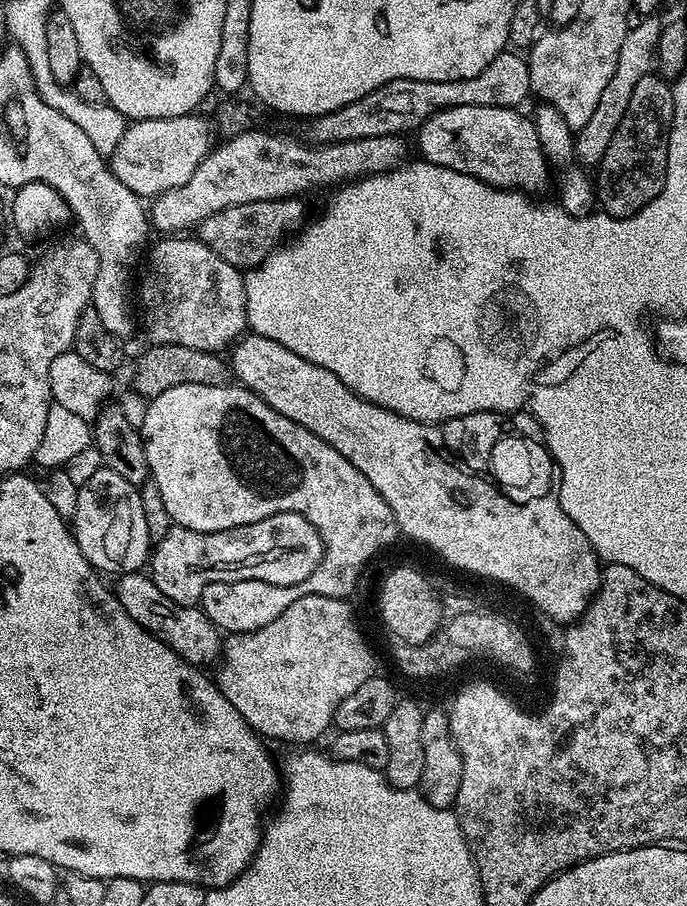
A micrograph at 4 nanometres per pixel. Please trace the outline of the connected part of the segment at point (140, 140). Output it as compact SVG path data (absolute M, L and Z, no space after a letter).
M189 114L129 123L122 134L122 142L118 142L110 157L110 169L118 181L141 198L155 198L166 190L181 188L183 184L190 182L194 170L198 170L198 166L214 147L213 125L208 116L200 115Z

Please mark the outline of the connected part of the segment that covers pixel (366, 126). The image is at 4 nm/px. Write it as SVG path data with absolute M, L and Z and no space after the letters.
M505 50L493 58L486 70L474 74L474 78L462 78L454 82L422 82L398 78L370 90L358 102L350 102L333 112L314 116L303 121L299 135L310 144L337 144L358 138L378 138L379 136L400 136L404 132L415 133L436 112L454 106L502 106L521 107L524 99L529 99L530 72L528 61L519 51Z

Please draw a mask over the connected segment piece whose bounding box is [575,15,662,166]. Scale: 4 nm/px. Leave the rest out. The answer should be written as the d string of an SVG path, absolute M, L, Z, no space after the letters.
M655 15L637 19L637 24L635 21L629 27L626 38L622 38L622 50L618 50L618 62L614 66L614 74L610 78L610 82L606 82L606 90L602 90L602 98L598 98L598 107L594 109L594 115L590 117L590 122L586 122L586 126L582 126L575 133L576 159L581 165L599 165L602 154L606 154L606 146L610 146L610 138L614 138L614 130L618 130L618 122L622 122L622 114L626 114L626 106L630 106L630 97L634 95L634 86L638 86L638 81L653 71L654 61L657 59L660 47L662 27L661 21L658 22L656 19Z

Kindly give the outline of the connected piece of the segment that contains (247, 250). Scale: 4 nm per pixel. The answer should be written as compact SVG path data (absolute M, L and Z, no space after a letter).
M289 198L287 200L259 200L246 202L242 206L230 206L203 220L198 225L198 238L206 246L210 246L214 254L226 258L226 262L230 262L236 268L241 270L254 268L271 252L276 251L287 232L295 233L305 223L304 202L300 198Z

